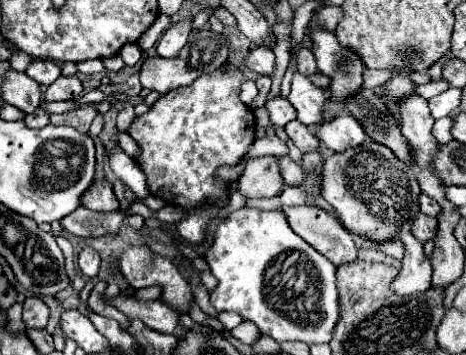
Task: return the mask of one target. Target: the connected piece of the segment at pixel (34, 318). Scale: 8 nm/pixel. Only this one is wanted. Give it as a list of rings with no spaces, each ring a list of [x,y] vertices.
[[[27,297],[23,303],[23,321],[27,329],[45,329],[49,307],[39,297]]]

